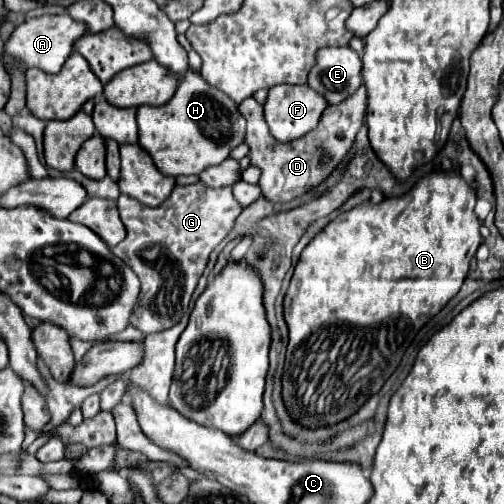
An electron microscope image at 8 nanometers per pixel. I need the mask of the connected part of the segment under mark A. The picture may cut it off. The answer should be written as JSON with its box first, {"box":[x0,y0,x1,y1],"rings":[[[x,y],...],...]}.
{"box":[4,14,86,74],"rings":[[[58,14],[58,16],[40,16],[40,18],[28,18],[22,22],[10,36],[10,40],[4,44],[4,50],[12,54],[14,58],[22,60],[28,68],[42,68],[48,74],[58,74],[66,58],[72,54],[72,44],[86,34],[86,24],[72,20],[68,14]]]}

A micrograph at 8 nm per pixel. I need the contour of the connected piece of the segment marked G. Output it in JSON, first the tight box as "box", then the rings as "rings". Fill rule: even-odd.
{"box":[112,182,242,336],"rings":[[[198,182],[176,186],[170,198],[158,208],[148,208],[122,194],[118,198],[118,210],[128,234],[112,248],[112,254],[124,260],[140,278],[140,302],[136,302],[130,322],[146,336],[168,330],[188,312],[190,296],[212,250],[234,228],[242,208],[238,208],[238,202],[232,196],[232,188],[210,188],[204,182]]]}

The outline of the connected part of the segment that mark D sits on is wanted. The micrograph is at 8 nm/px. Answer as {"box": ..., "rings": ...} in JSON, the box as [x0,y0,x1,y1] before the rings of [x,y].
{"box":[240,86,366,204],"rings":[[[360,86],[360,90],[356,90],[348,100],[340,102],[338,106],[328,106],[320,118],[318,128],[314,128],[312,132],[308,132],[306,136],[298,140],[280,144],[268,130],[262,104],[258,104],[254,98],[246,98],[240,104],[240,108],[248,120],[248,134],[246,134],[246,144],[250,146],[248,156],[252,158],[252,164],[262,170],[262,176],[258,182],[262,188],[262,196],[272,204],[282,204],[282,202],[290,202],[306,194],[308,190],[320,186],[352,148],[354,138],[364,122],[362,104],[366,110],[366,88],[364,86]]]}

